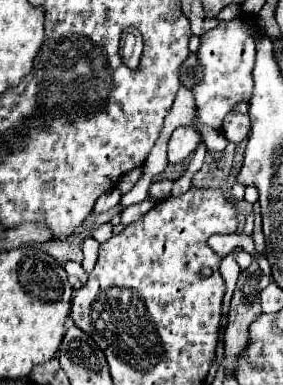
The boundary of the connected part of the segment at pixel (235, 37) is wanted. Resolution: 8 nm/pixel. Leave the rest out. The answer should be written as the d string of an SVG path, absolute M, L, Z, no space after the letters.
M235 17L231 21L221 21L215 29L207 31L201 35L201 45L197 51L199 65L203 67L203 77L201 83L195 85L193 97L195 97L195 123L201 127L211 127L211 129L221 129L223 119L233 107L241 101L251 99L251 71L255 67L255 55L257 55L257 43L255 35L249 31L249 23L241 17Z

